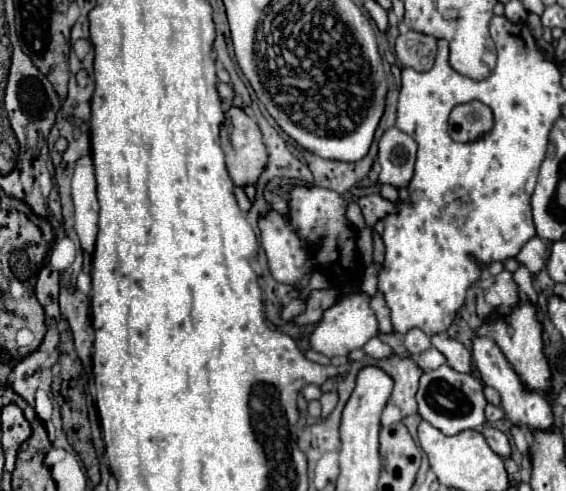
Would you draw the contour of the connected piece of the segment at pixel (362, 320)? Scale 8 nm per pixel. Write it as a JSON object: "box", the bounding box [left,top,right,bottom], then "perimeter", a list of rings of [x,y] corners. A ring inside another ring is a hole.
{"box":[311,292,377,358],"perimeter":[[[363,292],[349,294],[343,296],[333,308],[329,308],[323,314],[323,320],[317,324],[315,332],[311,334],[311,348],[325,354],[327,358],[349,356],[351,350],[363,348],[363,344],[373,336],[377,336],[377,318],[369,308],[369,296],[365,296]]]}

